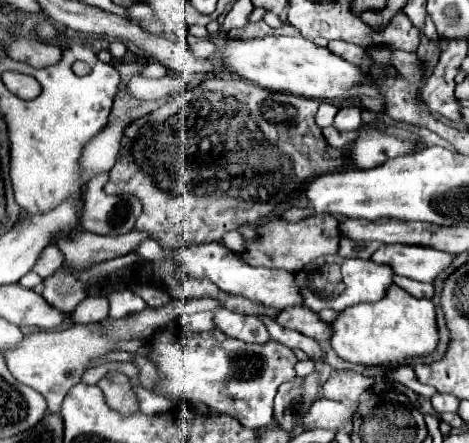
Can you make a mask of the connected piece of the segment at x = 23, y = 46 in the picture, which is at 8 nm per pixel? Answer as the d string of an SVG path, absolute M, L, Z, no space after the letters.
M16 39L8 43L6 49L14 61L24 61L32 67L50 67L62 59L62 49L58 45L38 39Z

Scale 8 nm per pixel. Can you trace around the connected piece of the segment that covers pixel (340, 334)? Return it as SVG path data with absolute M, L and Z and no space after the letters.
M390 287L386 299L378 303L362 303L358 307L348 307L332 321L334 335L330 345L334 351L358 365L390 365L390 363L404 363L408 359L426 357L436 351L440 337L438 337L438 323L436 323L436 309L430 299L418 299L404 291L402 287Z

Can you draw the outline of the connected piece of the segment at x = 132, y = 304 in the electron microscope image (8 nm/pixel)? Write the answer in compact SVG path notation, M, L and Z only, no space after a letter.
M130 289L116 291L110 295L110 317L112 319L124 319L134 313L140 313L142 309L146 309L144 299L132 293Z

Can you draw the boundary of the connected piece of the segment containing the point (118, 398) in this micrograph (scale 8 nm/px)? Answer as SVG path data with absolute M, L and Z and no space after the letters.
M112 371L104 375L97 384L102 390L106 404L122 413L134 413L138 411L138 403L134 399L134 393L130 391L130 379L120 373Z

